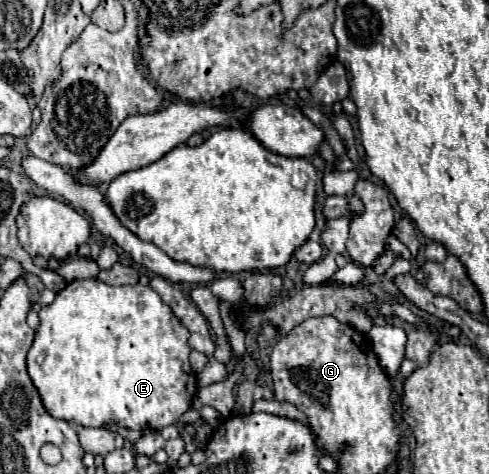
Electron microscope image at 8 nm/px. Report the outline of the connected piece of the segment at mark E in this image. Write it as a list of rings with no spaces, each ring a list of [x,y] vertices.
[[[82,279],[82,281],[70,281],[54,299],[52,305],[46,305],[40,309],[40,327],[36,329],[36,339],[28,351],[28,375],[34,383],[34,387],[40,393],[42,405],[44,409],[62,421],[68,423],[76,423],[82,427],[104,427],[108,423],[116,423],[118,427],[126,427],[126,429],[134,429],[134,431],[142,431],[142,429],[164,429],[168,425],[178,423],[178,419],[190,409],[192,405],[192,397],[196,393],[196,379],[194,375],[184,367],[184,361],[188,361],[190,355],[190,345],[188,345],[188,329],[184,325],[180,325],[180,321],[174,317],[172,309],[160,299],[160,295],[146,285],[106,285],[98,279]]]

